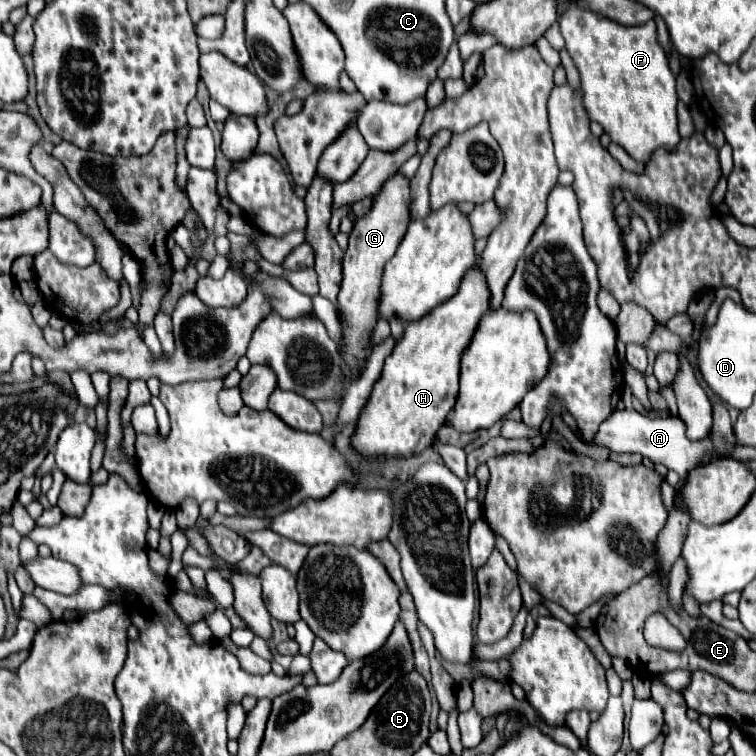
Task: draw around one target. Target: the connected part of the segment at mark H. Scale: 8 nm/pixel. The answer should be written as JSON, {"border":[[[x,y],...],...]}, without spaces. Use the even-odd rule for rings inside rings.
{"border":[[[473,266],[473,270],[467,272],[455,296],[441,302],[419,322],[411,322],[393,352],[385,358],[383,372],[375,382],[351,436],[351,446],[361,456],[411,458],[435,440],[437,430],[443,426],[455,404],[461,352],[489,308],[489,290],[477,268],[479,266]]]}

